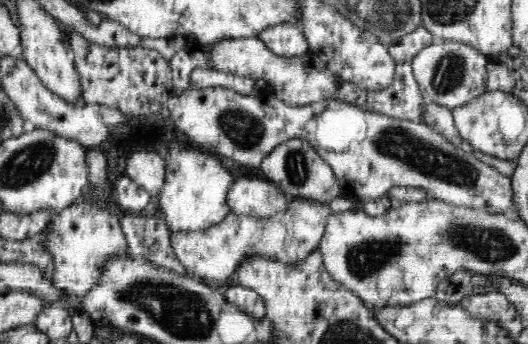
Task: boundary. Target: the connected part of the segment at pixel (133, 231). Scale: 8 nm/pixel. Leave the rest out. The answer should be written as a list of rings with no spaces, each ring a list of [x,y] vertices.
[[[122,211],[120,227],[127,241],[129,254],[145,257],[153,264],[187,275],[170,246],[170,232],[163,216],[157,214],[146,217],[139,213]]]

